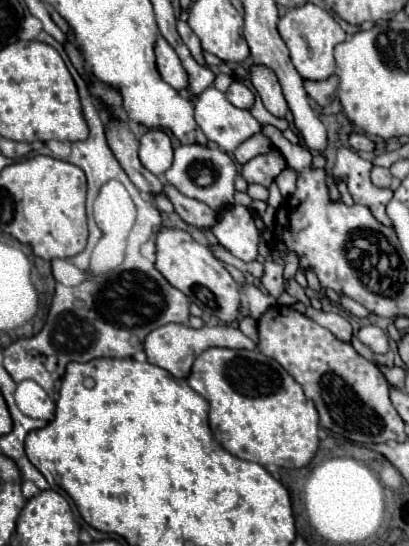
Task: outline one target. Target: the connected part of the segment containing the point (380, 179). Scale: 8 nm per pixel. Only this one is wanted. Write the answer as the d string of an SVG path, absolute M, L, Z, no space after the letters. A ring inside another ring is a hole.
M374 167L372 169L372 183L378 185L378 187L390 187L390 181L392 181L392 175L388 169L384 167Z

